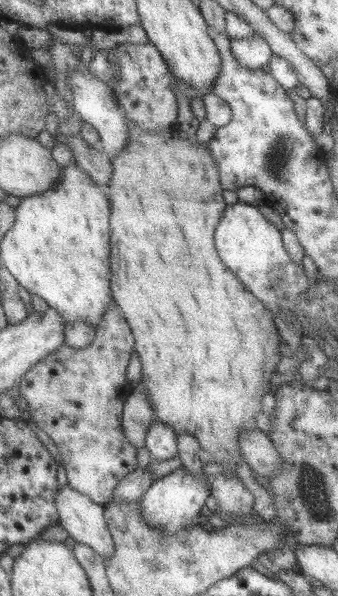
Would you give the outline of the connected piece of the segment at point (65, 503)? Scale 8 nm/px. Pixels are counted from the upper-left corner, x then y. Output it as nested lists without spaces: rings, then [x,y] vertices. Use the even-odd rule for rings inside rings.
[[[68,484],[58,492],[61,525],[77,543],[90,545],[106,558],[116,555],[116,542],[106,519],[107,507]]]

